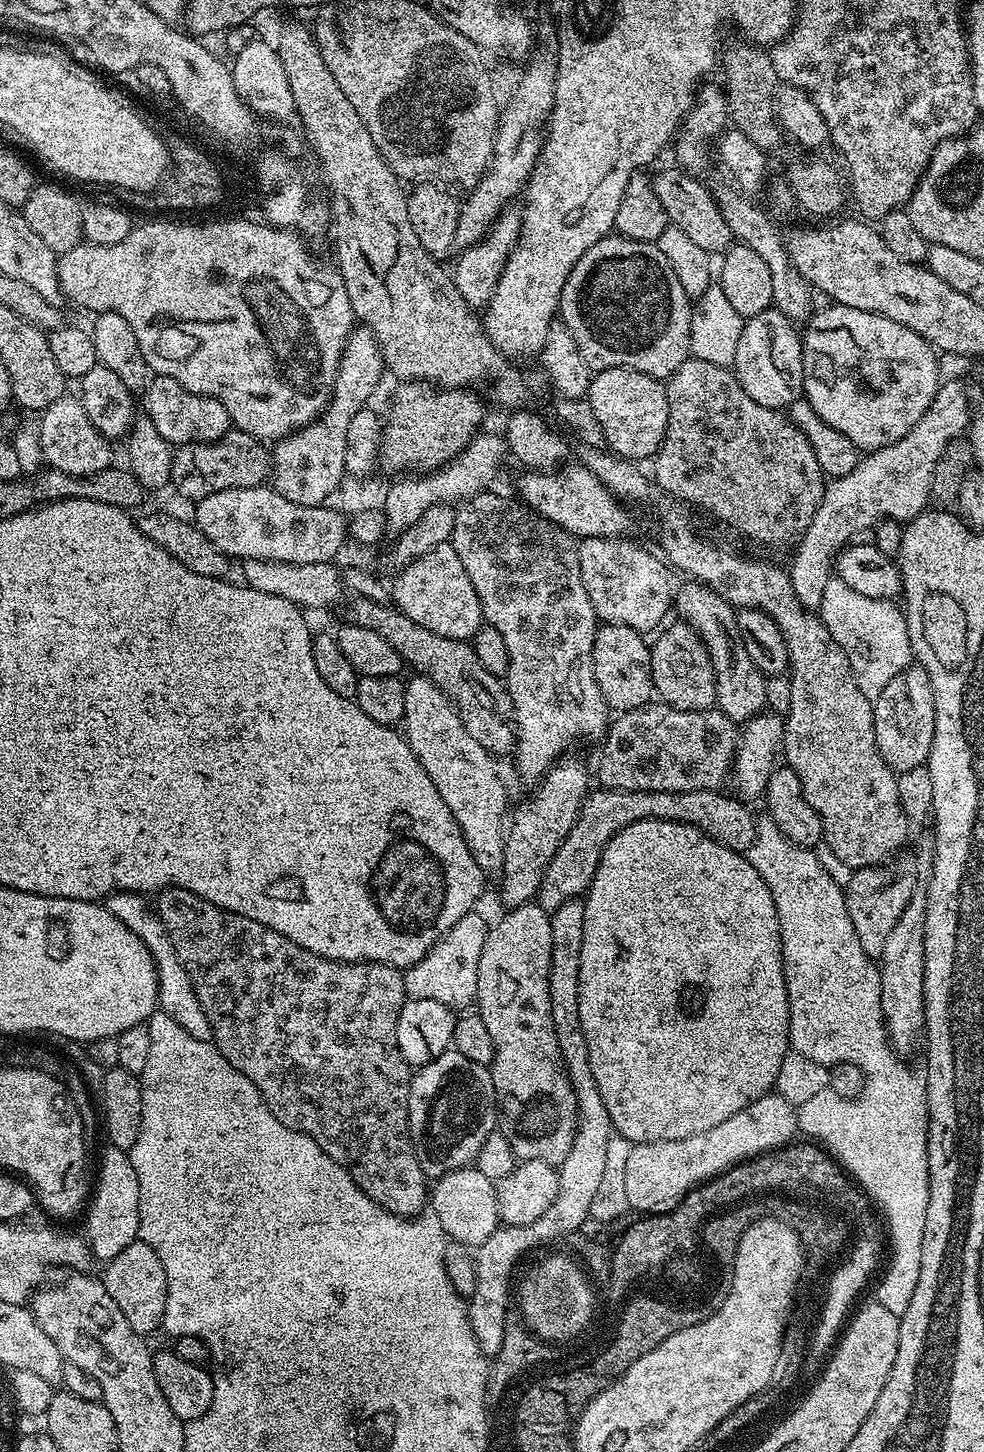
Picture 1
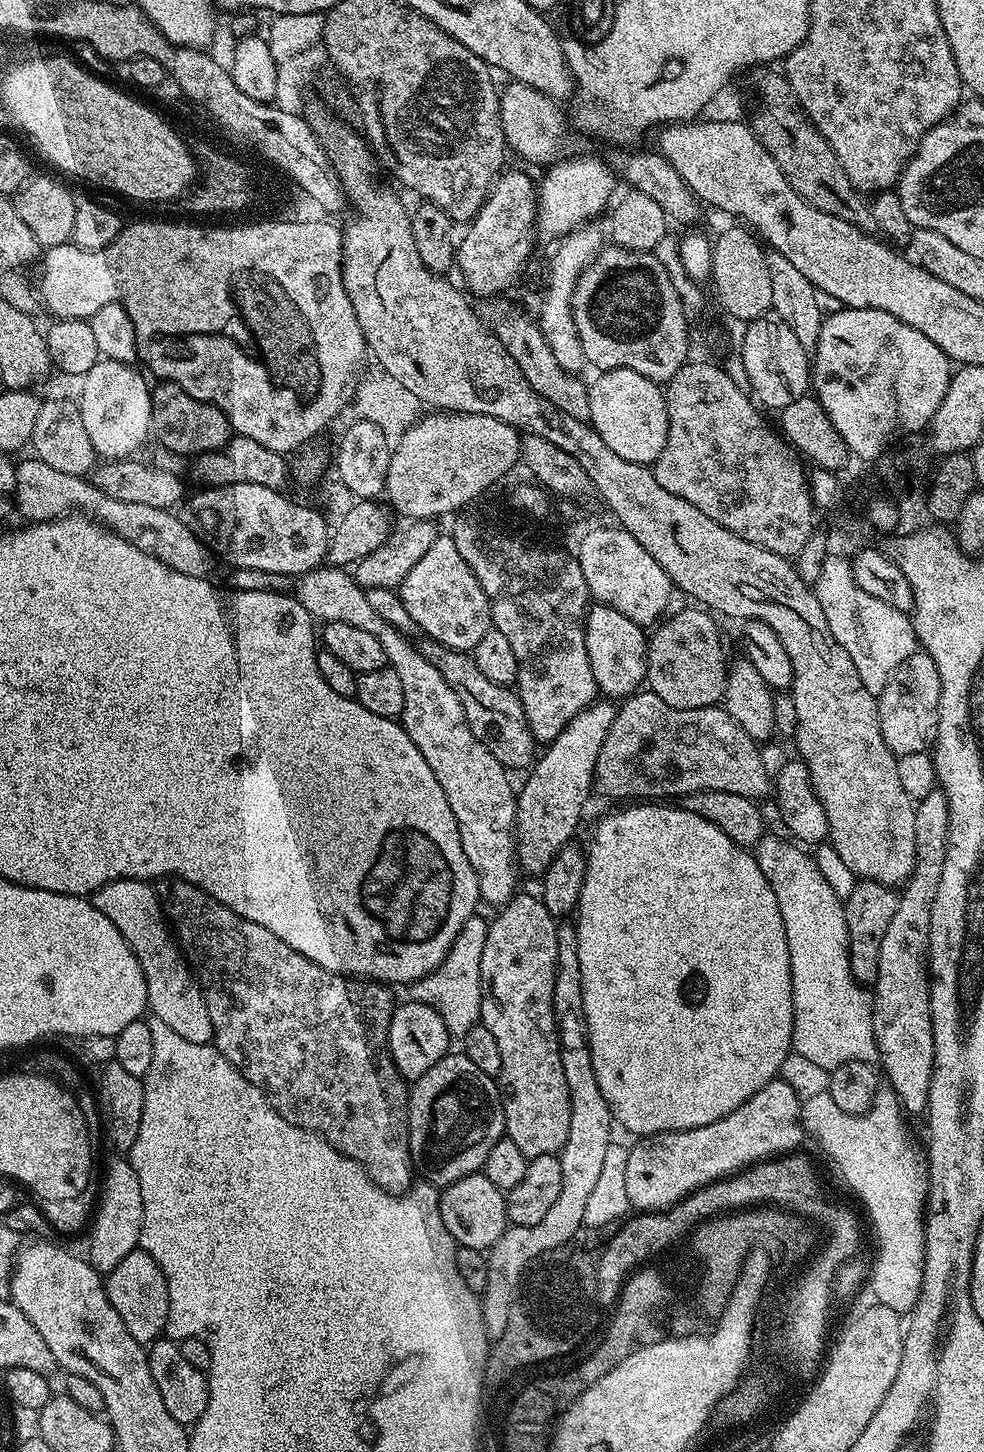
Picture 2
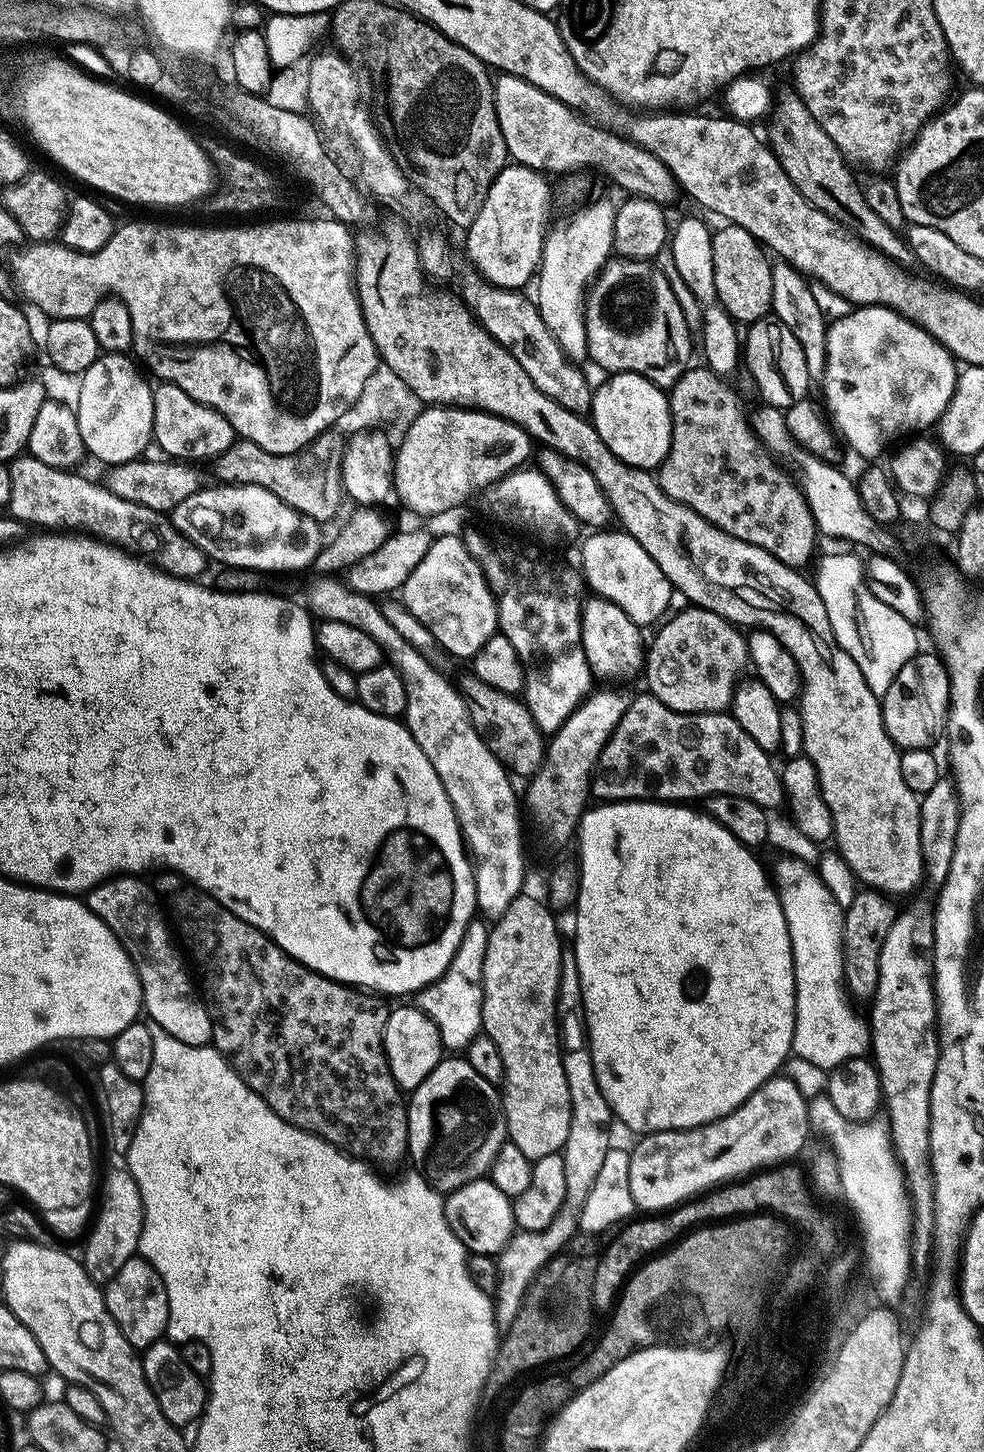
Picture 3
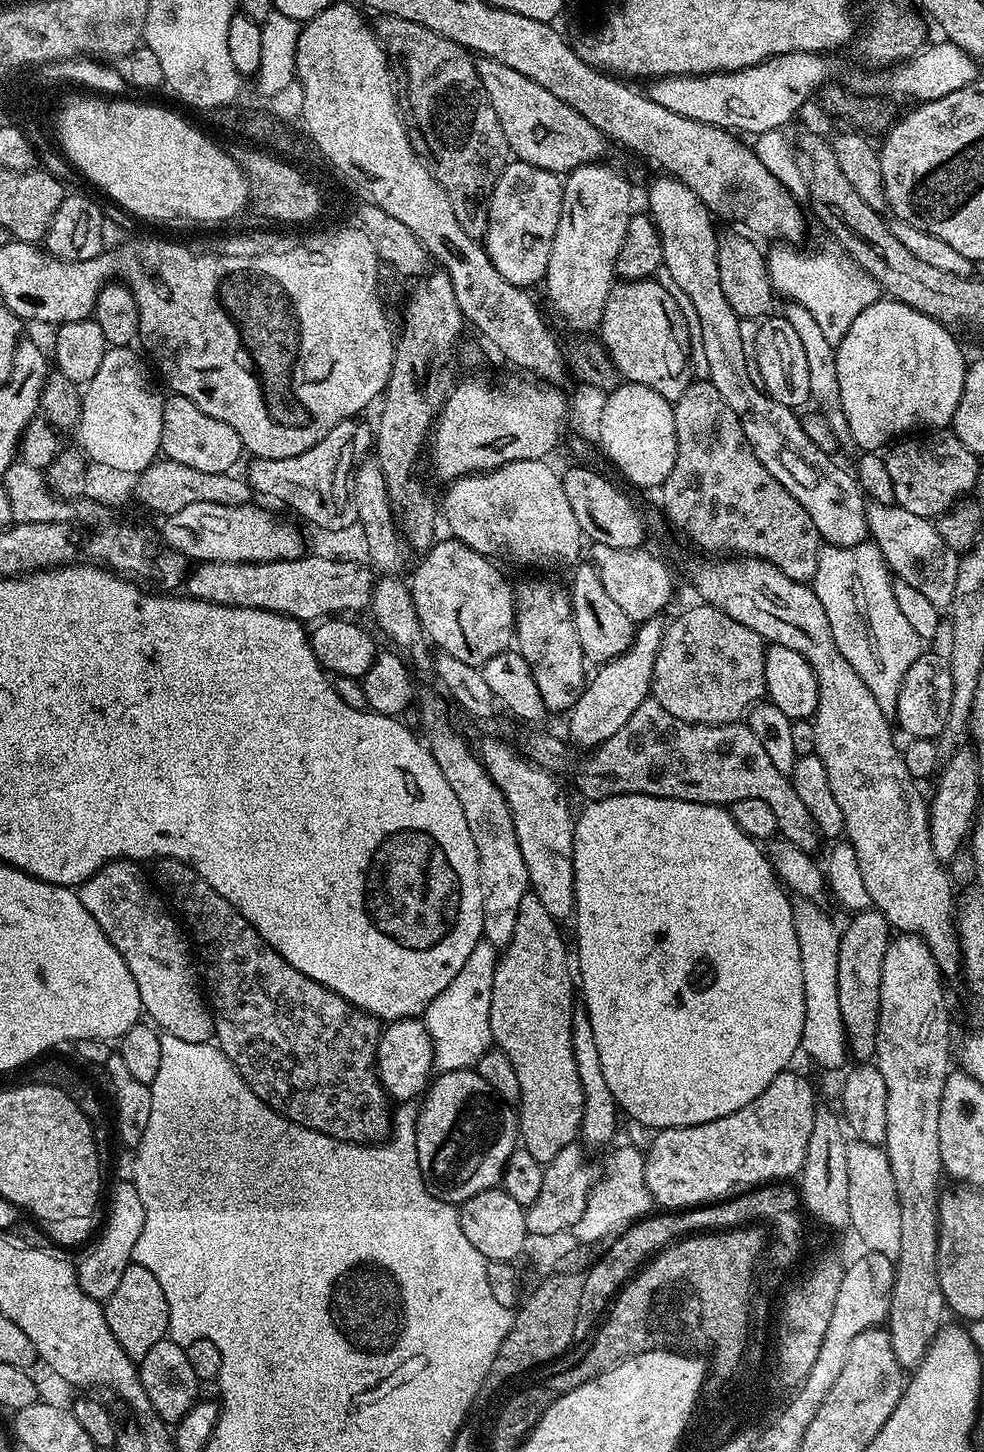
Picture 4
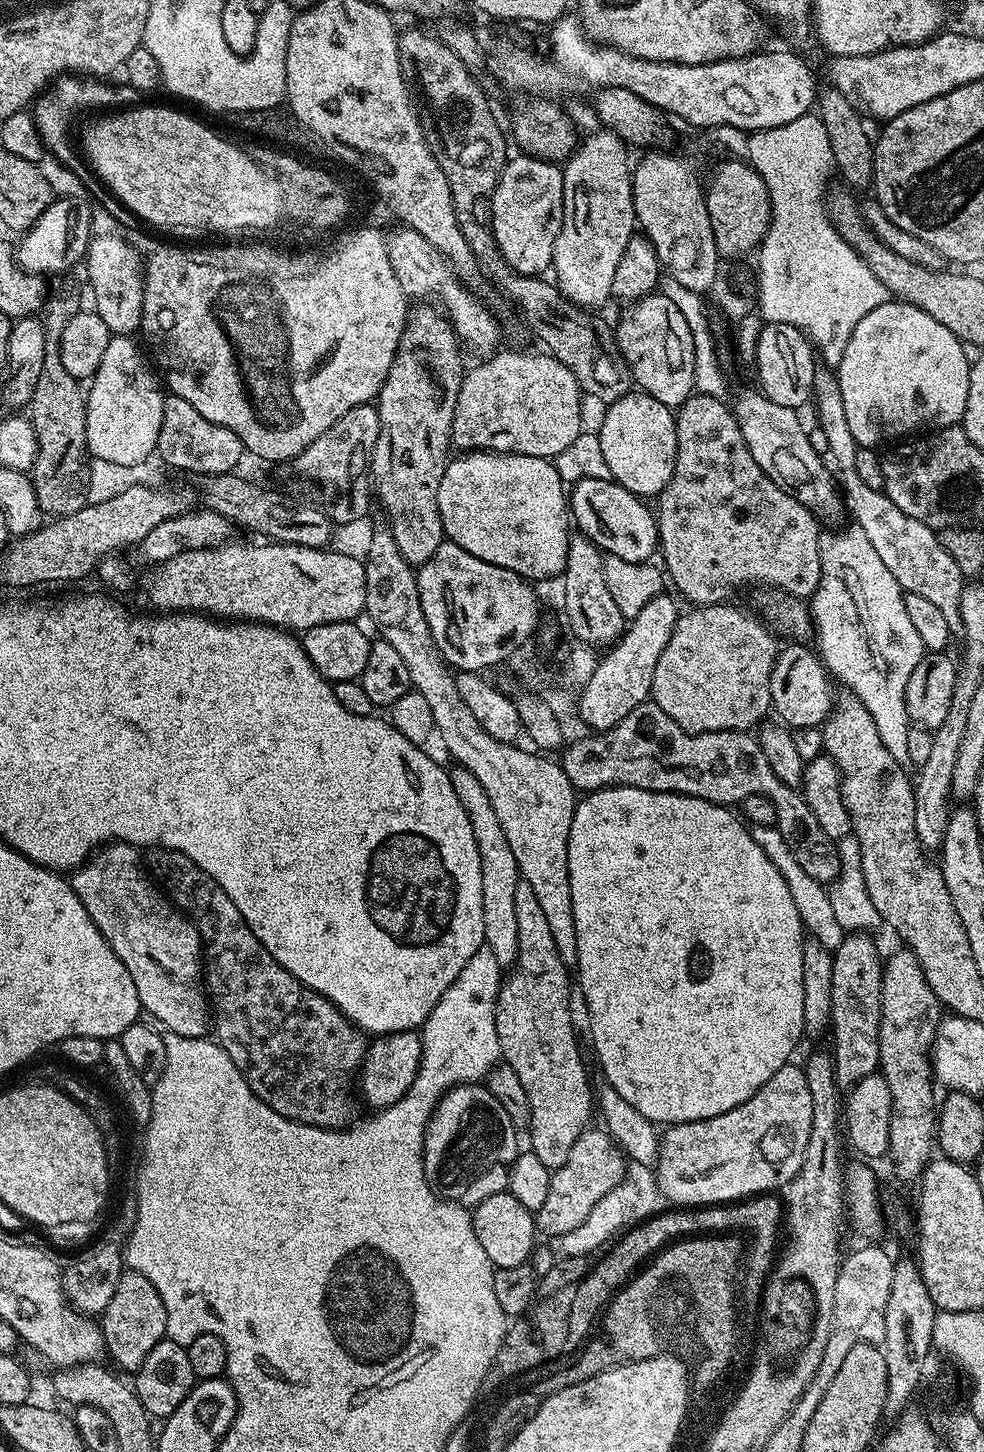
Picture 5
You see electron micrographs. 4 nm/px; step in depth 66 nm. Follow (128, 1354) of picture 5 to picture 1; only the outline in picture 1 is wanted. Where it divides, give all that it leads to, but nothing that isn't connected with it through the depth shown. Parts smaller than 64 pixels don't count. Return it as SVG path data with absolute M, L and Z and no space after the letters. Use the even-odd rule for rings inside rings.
M136 1239L126 1246L119 1254L103 1265L102 1279L106 1286L106 1294L114 1298L118 1310L130 1322L130 1330L134 1330L139 1336L151 1337L155 1328L159 1329L164 1323L166 1314L166 1270L162 1270L162 1262L158 1254L146 1246L146 1242Z

